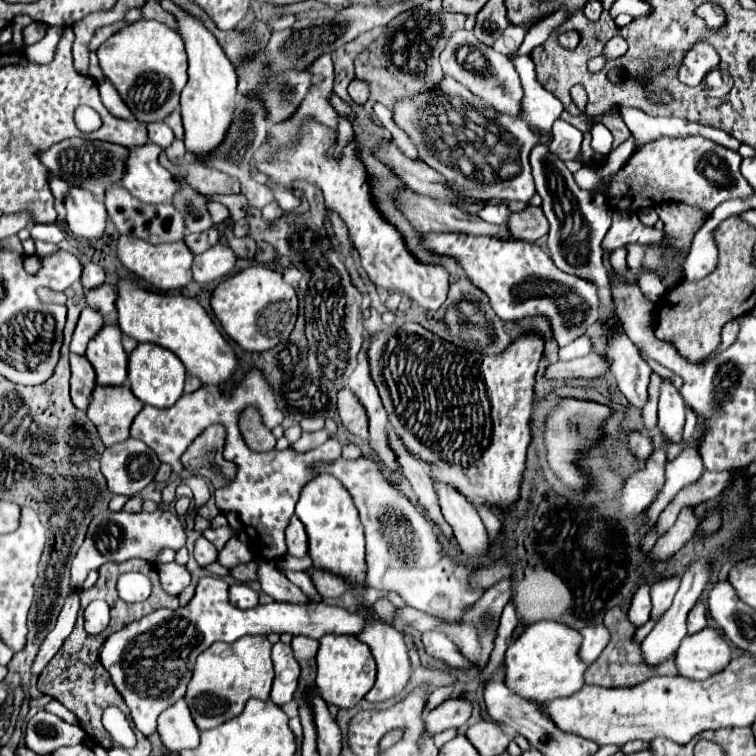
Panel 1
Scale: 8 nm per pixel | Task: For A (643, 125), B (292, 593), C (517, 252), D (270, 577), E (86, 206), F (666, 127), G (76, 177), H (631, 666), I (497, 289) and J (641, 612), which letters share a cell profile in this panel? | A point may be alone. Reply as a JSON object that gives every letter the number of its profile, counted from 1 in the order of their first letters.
{"A":1,"B":2,"C":3,"D":2,"E":4,"F":1,"G":5,"H":6,"I":3,"J":7}

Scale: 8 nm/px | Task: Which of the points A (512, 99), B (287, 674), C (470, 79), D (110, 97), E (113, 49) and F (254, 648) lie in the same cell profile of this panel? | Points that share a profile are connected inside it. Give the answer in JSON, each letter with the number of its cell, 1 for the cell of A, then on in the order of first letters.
{"A":1,"B":2,"C":1,"D":3,"E":4,"F":5}

